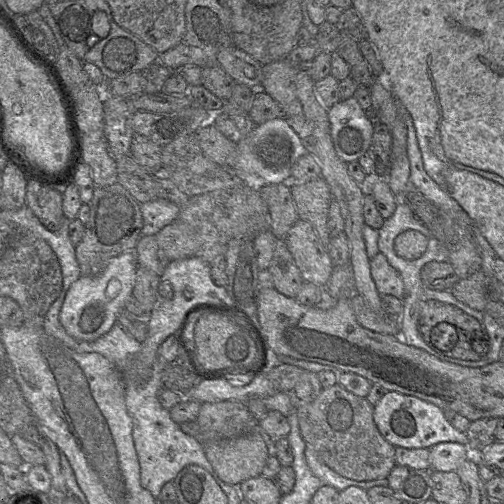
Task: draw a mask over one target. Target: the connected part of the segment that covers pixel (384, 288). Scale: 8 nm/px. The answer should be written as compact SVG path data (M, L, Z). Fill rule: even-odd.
M380 252L370 260L371 276L381 296L392 295L400 300L405 294L403 280Z

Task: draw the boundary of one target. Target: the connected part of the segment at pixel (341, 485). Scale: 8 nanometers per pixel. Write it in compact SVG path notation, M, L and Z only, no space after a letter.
M306 445L305 448L305 458L308 467L312 473L322 482L322 484L332 486L339 492L350 486L360 487L365 490L375 486L388 486L387 478L371 481L356 481L339 475L334 470L329 468L325 463L323 463L317 453L312 449L311 446L308 445Z

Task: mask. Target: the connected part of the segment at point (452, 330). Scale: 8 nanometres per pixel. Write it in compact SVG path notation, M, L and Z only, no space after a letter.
M425 300L421 307L418 330L422 339L437 357L479 361L490 350L490 340L483 324L451 304L437 300Z

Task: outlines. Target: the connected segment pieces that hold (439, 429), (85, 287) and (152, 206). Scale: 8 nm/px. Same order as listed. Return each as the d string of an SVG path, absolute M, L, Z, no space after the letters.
M387 391L374 406L373 419L381 435L395 447L431 448L440 442L468 445L466 433L454 428L441 408L414 396Z
M125 251L112 258L99 274L80 276L70 286L60 310L59 319L65 331L83 341L92 341L106 334L117 322L120 311L132 296L137 267L135 251Z
M161 198L140 204L143 216L141 235L155 235L178 218L180 207Z

